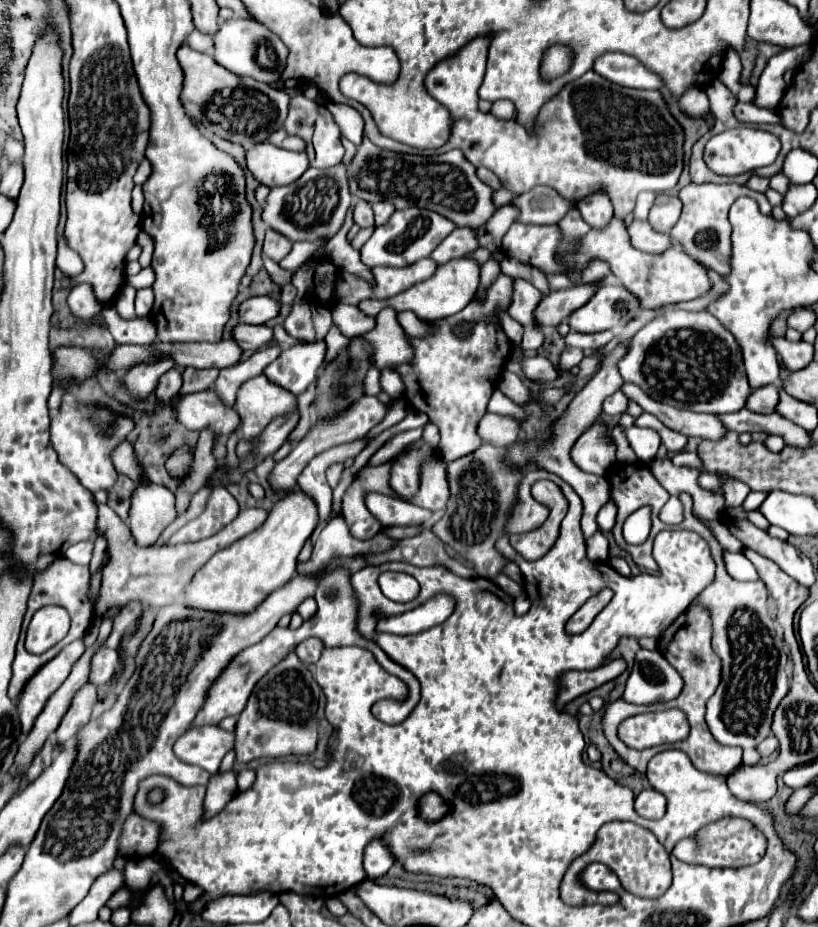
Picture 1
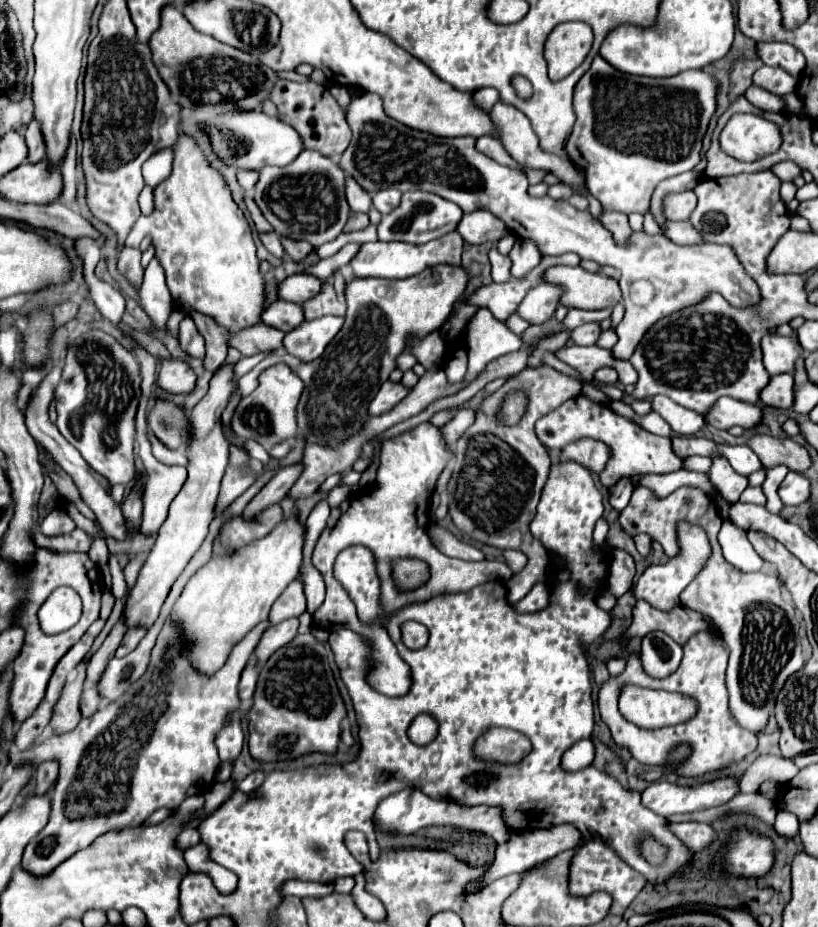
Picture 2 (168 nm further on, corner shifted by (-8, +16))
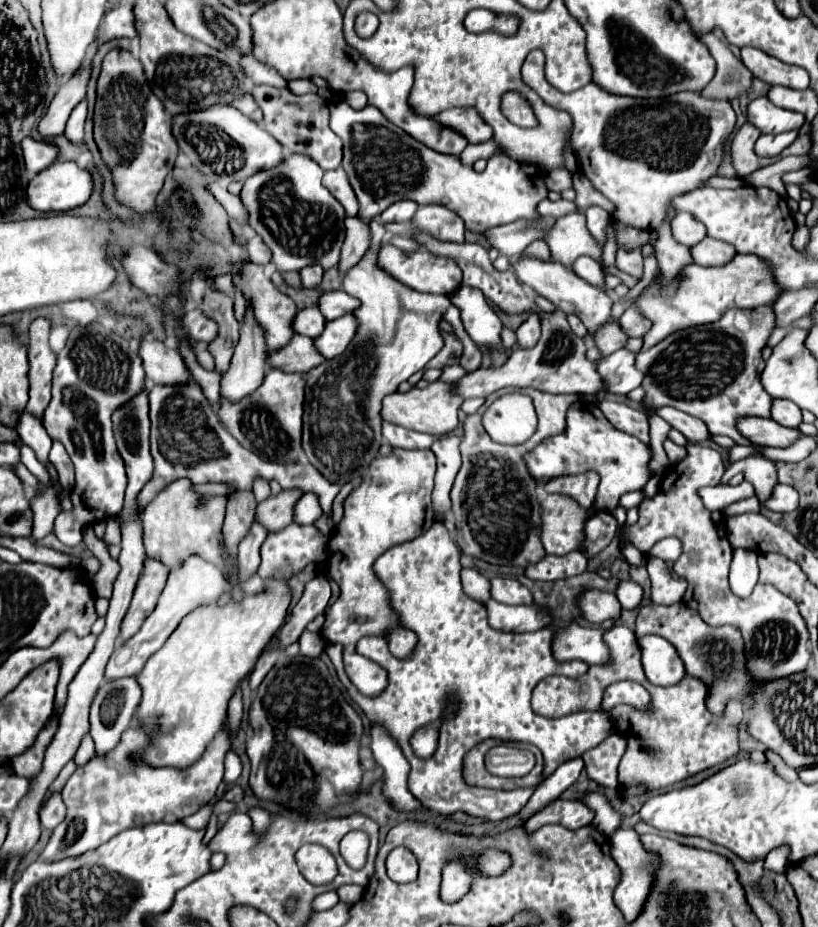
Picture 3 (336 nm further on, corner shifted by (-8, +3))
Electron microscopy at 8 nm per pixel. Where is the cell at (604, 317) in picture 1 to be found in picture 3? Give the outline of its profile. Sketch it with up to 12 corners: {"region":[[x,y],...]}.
{"region":[[512,261],[522,283],[590,337],[610,319],[612,299],[558,261]]}

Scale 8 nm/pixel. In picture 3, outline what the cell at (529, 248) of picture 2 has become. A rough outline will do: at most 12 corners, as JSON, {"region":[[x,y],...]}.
{"region":[[534,241],[524,255],[548,261],[550,247],[546,241]]}

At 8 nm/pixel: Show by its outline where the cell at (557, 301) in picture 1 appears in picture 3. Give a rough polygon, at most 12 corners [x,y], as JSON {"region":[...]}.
{"region":[[530,315],[516,331],[518,345],[532,349],[540,339],[540,317]]}

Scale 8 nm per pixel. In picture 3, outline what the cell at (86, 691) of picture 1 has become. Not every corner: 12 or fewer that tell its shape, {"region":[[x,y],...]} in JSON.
{"region":[[146,557],[120,637],[142,627],[166,585],[170,569]]}

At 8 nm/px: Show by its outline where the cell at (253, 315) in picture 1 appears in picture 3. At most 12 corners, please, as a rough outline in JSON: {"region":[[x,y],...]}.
{"region":[[344,291],[324,293],[322,315],[332,321],[358,309],[358,299]]}

